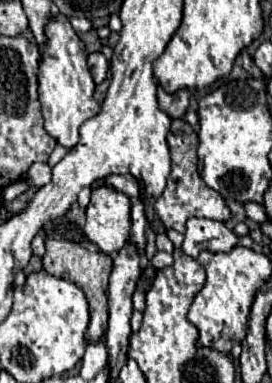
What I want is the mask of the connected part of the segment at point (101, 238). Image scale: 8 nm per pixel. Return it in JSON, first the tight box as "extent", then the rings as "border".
{"extent":[84,186,130,252],"border":[[[110,186],[92,190],[84,234],[102,252],[118,252],[130,238],[130,198]]]}

